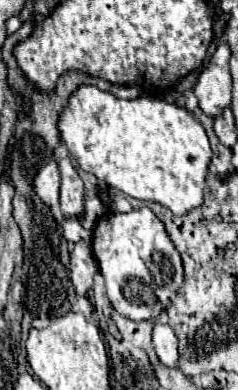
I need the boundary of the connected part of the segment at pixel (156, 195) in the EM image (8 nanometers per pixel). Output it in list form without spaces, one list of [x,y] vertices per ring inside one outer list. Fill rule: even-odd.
[[[81,84],[69,96],[67,106],[59,114],[57,126],[63,142],[69,148],[69,156],[79,164],[79,168],[105,180],[111,188],[117,188],[137,200],[157,202],[177,216],[187,214],[187,210],[203,202],[203,188],[207,166],[211,162],[211,148],[203,126],[187,108],[177,104],[171,106],[159,98],[121,100],[111,92],[99,90],[97,86]]]

